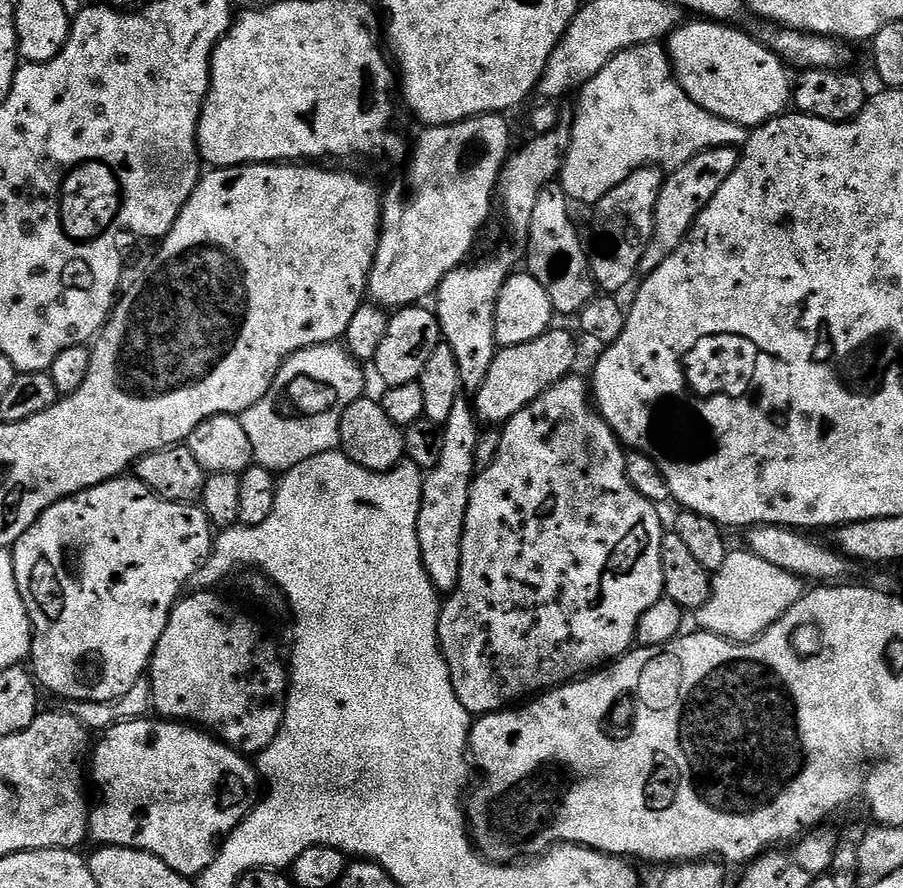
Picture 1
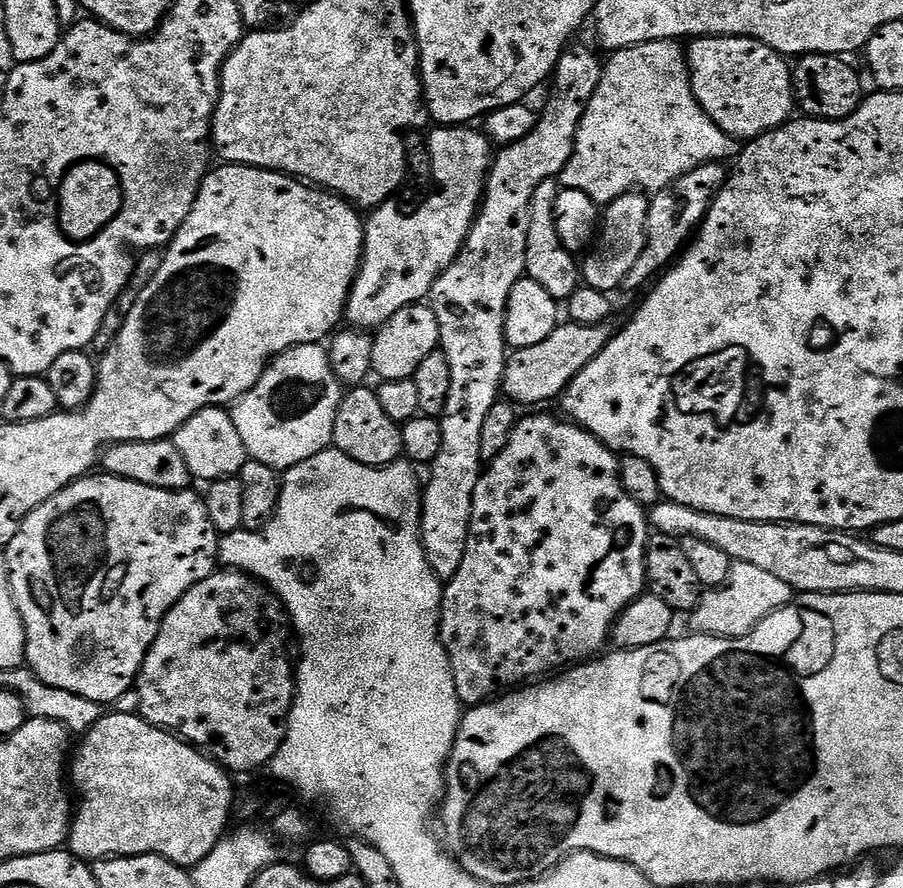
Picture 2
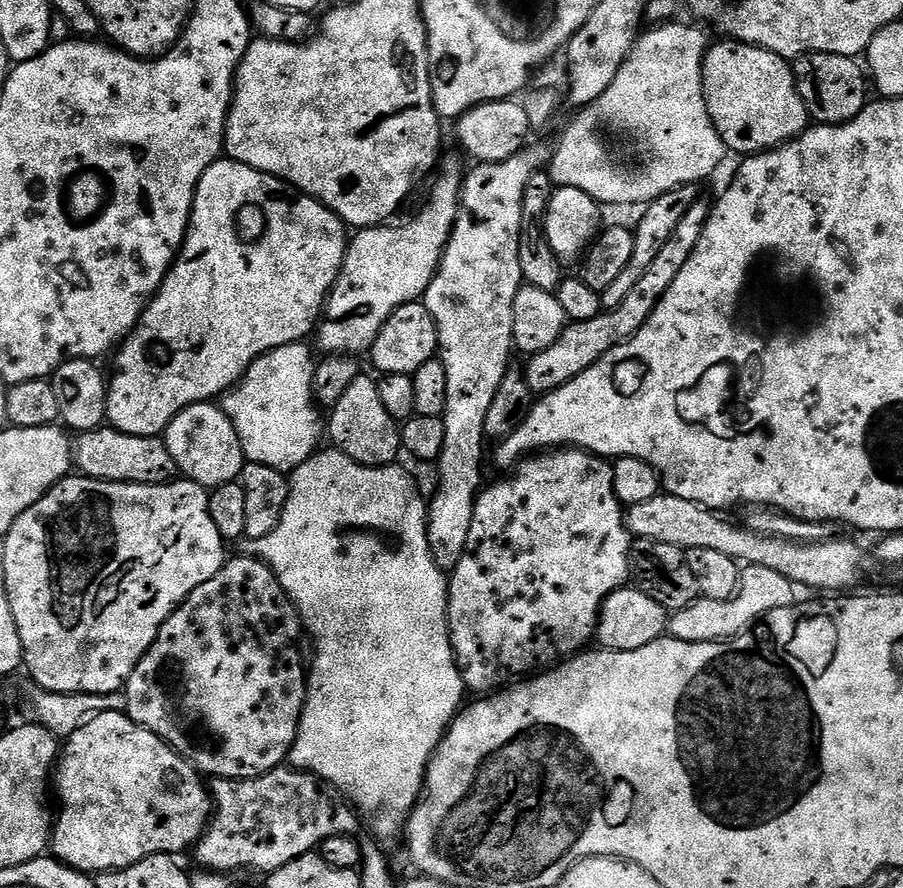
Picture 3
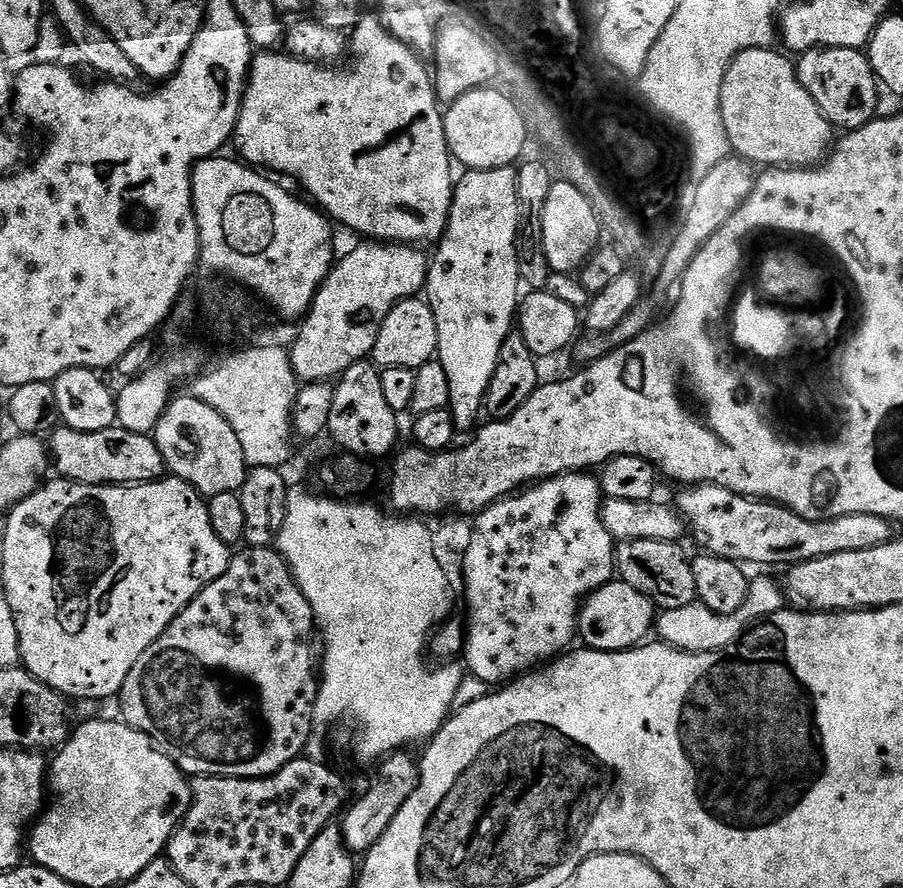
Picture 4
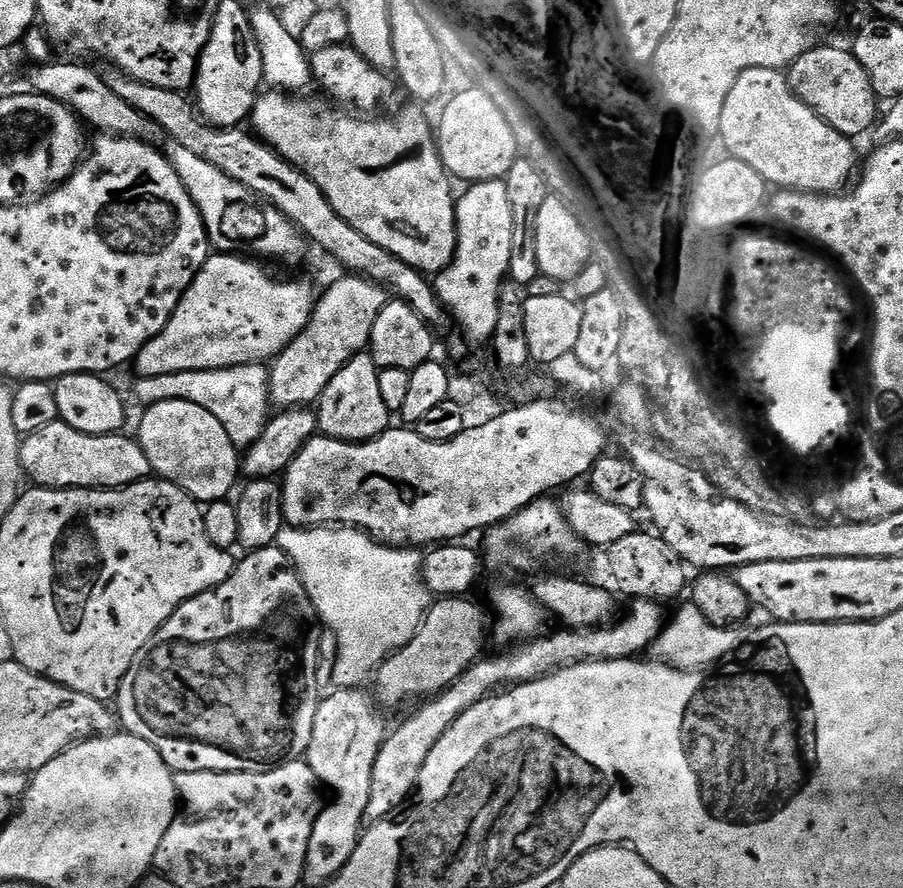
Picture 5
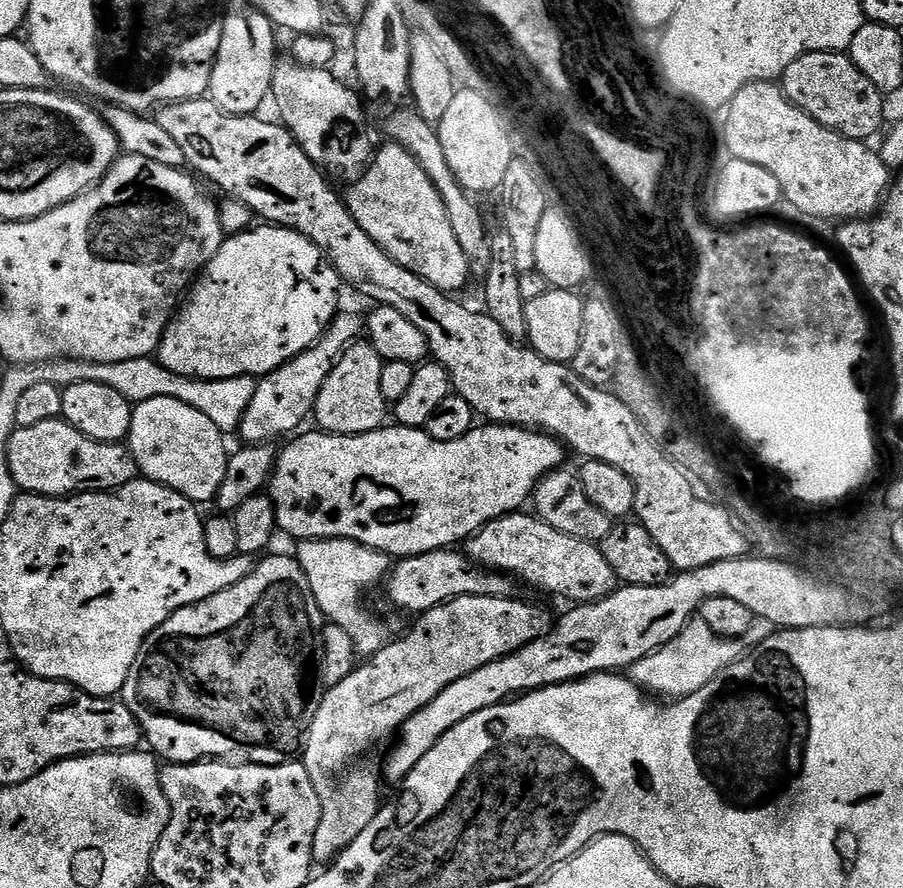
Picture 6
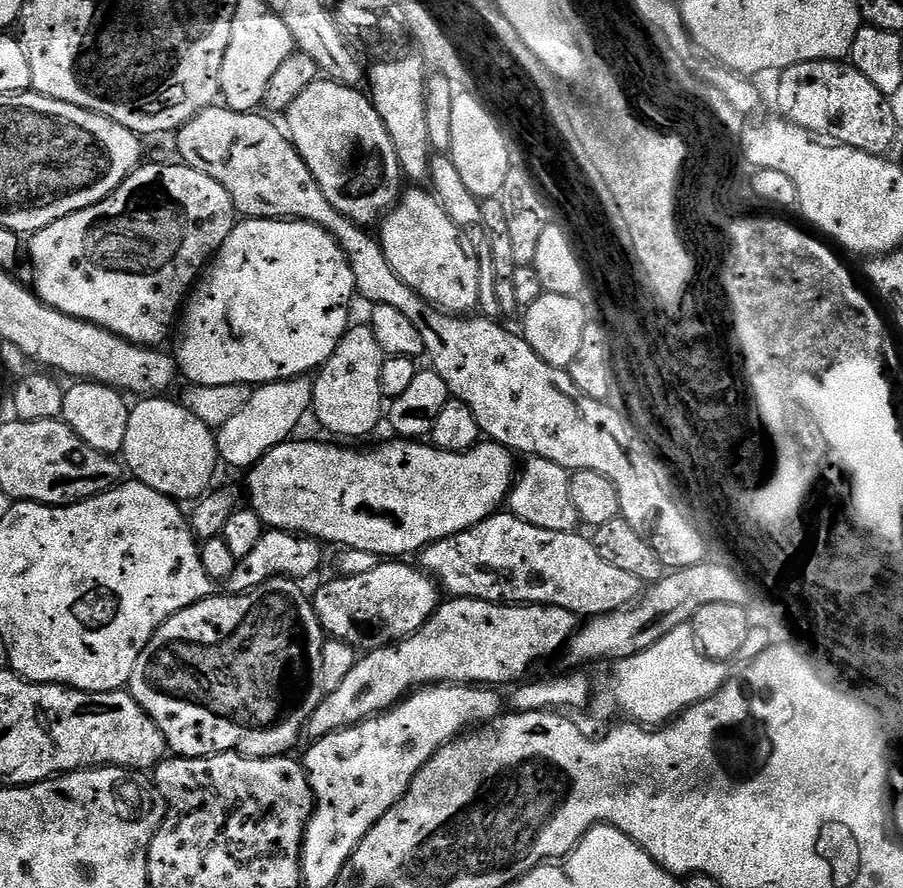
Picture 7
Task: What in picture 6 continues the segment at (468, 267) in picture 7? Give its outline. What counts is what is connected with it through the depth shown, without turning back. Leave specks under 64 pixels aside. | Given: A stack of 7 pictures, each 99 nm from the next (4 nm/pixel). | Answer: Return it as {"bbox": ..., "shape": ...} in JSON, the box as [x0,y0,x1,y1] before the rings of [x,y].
{"bbox":[346,142,470,294],"shape":[[[388,142],[385,145],[385,148],[383,145],[373,156],[364,177],[347,189],[346,203],[350,214],[354,222],[358,222],[358,226],[362,226],[362,230],[366,230],[366,234],[370,234],[370,238],[374,238],[374,242],[378,242],[378,246],[386,250],[390,258],[394,258],[394,262],[406,266],[406,270],[418,274],[418,278],[430,282],[430,286],[438,290],[449,294],[459,293],[459,288],[464,288],[468,284],[470,256],[458,242],[458,238],[454,238],[454,226],[450,226],[446,206],[434,182],[416,161],[415,156],[406,151],[401,144]]]}

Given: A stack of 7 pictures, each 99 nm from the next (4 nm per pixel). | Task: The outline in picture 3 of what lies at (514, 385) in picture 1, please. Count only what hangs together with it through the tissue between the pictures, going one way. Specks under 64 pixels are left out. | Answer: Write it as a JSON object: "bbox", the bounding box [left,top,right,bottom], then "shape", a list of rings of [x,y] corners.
{"bbox":[526,202,709,393],"shape":[[[697,202],[690,206],[690,210],[686,210],[686,218],[682,218],[682,222],[678,222],[678,230],[670,234],[670,242],[662,246],[662,251],[658,253],[658,258],[654,258],[650,270],[646,270],[646,274],[642,274],[642,279],[634,285],[630,294],[626,294],[626,302],[622,302],[617,308],[602,310],[598,318],[590,318],[590,322],[569,323],[558,342],[554,342],[554,346],[531,353],[527,357],[526,379],[533,393],[553,392],[566,386],[566,382],[578,378],[582,370],[594,366],[594,362],[598,362],[610,350],[614,350],[614,346],[626,342],[638,330],[642,330],[646,318],[654,314],[654,306],[664,297],[666,290],[670,290],[682,266],[690,262],[690,254],[694,246],[698,246],[698,238],[706,226],[709,211],[709,205],[704,205],[704,202]]]}

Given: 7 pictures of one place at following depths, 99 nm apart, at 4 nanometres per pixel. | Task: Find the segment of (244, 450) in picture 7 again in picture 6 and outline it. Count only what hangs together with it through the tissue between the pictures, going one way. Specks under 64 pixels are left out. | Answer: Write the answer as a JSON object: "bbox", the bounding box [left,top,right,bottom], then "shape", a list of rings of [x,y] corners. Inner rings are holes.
{"bbox":[238,315,362,445],"shape":[[[337,315],[332,325],[324,331],[324,336],[308,351],[294,357],[278,370],[263,377],[257,383],[254,398],[250,398],[250,406],[242,418],[238,429],[245,445],[267,444],[276,442],[279,436],[287,437],[295,433],[304,419],[313,415],[316,399],[322,390],[322,382],[334,370],[334,366],[344,355],[344,351],[352,344],[357,343],[362,336],[362,320],[356,316]],[[293,431],[293,432],[292,432]],[[287,432],[292,432],[288,433]]]}

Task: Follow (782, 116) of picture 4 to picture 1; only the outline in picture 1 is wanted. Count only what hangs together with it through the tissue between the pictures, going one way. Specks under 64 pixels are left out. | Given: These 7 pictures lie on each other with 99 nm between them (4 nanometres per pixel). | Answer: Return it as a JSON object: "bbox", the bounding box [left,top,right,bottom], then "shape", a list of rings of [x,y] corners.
{"bbox":[666,18,793,130],"shape":[[[707,18],[693,19],[693,24],[681,23],[672,29],[666,40],[666,51],[672,61],[672,72],[680,83],[680,89],[702,110],[717,116],[719,120],[728,120],[731,124],[755,130],[776,116],[789,111],[792,98],[793,81],[788,80],[789,69],[779,56],[772,53],[766,43],[759,44],[752,36],[739,32],[736,26],[724,22],[713,22]]]}

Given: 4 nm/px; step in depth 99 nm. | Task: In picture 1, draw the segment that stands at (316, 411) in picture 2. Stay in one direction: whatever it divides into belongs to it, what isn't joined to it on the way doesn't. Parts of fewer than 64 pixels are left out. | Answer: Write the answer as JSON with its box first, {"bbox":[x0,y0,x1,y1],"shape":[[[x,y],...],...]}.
{"bbox":[239,343,364,474],"shape":[[[339,343],[316,344],[289,356],[278,370],[270,390],[254,406],[250,406],[239,417],[250,438],[252,459],[259,467],[269,468],[273,474],[283,474],[323,452],[334,452],[340,448],[340,423],[342,414],[353,402],[361,399],[364,392],[364,372],[361,361],[348,355]]]}

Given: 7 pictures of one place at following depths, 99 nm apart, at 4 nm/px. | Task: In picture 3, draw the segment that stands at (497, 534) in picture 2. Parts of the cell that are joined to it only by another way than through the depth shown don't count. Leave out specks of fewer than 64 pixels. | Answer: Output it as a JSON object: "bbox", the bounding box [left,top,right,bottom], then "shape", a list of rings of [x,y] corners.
{"bbox":[448,446,634,693],"shape":[[[563,446],[555,450],[544,450],[521,460],[505,476],[508,476],[505,480],[500,480],[489,488],[487,485],[477,495],[474,518],[470,522],[470,538],[466,538],[466,550],[455,568],[451,569],[448,581],[448,633],[460,677],[469,693],[495,693],[521,678],[547,670],[587,649],[596,635],[596,622],[600,618],[600,608],[605,598],[616,589],[625,587],[630,576],[628,555],[632,552],[634,537],[628,530],[625,509],[614,494],[612,464],[607,459],[595,456],[593,452],[586,452],[583,448]]]}

